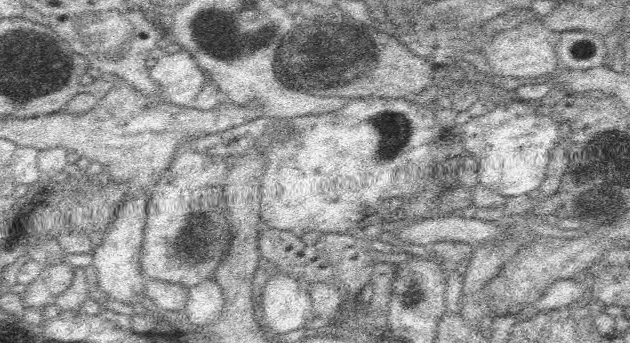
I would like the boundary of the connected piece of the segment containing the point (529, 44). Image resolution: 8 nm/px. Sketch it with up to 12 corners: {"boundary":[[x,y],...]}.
{"boundary":[[525,19],[485,45],[493,72],[510,83],[545,78],[561,33]]}

